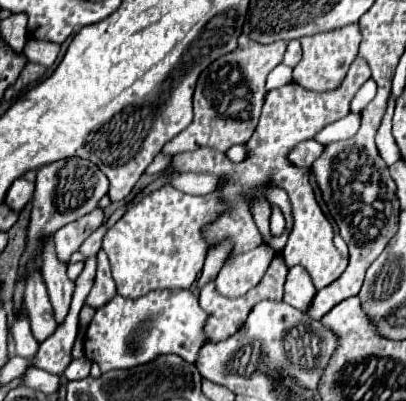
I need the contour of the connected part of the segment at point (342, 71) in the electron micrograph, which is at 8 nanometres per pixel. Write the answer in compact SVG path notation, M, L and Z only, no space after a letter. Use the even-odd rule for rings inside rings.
M358 23L348 25L344 29L336 29L336 31L328 31L328 33L318 33L312 37L302 37L302 61L294 67L294 83L316 91L316 93L324 93L330 89L338 89L338 85L342 85L342 79L346 77L346 69L350 67L350 63L354 61L356 53L358 53L358 45L360 45L360 29Z

